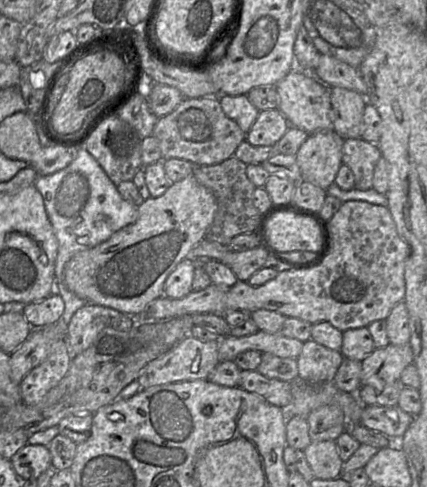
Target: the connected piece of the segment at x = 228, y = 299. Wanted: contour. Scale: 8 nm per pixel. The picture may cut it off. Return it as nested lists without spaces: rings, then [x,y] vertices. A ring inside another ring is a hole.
[[[346,201],[343,202],[339,210],[334,214],[334,216],[327,223],[328,231],[328,247],[323,258],[312,268],[310,269],[289,269],[281,271],[277,276],[266,282],[265,284],[254,287],[249,285],[247,282],[238,281],[234,286],[227,289],[226,294],[223,297],[223,310],[221,313],[213,313],[224,315],[228,311],[242,311],[245,313],[250,313],[255,310],[265,309],[277,312],[285,317],[293,317],[307,321],[311,324],[319,322],[328,322],[333,327],[339,329],[341,332],[344,332],[349,329],[368,327],[374,321],[377,320],[386,320],[390,311],[394,308],[396,304],[404,300],[405,297],[405,265],[408,259],[410,248],[409,245],[402,239],[396,229],[395,222],[391,216],[391,213],[388,207],[382,205],[371,204],[366,201]]]

